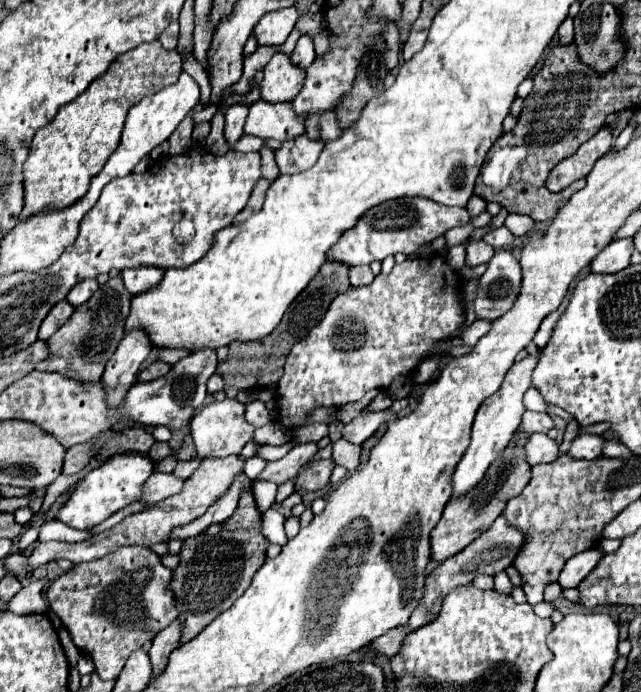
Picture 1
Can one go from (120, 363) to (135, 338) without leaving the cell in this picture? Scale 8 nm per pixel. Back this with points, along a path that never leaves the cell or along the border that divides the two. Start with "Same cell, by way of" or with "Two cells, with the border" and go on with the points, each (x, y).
Same cell, by way of (125, 351)

